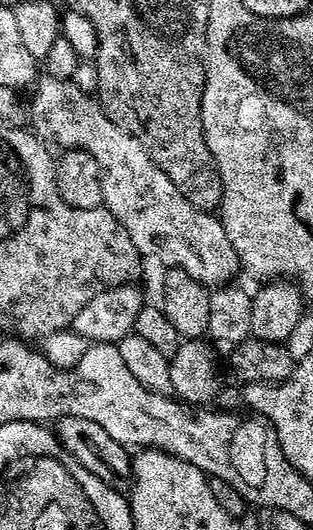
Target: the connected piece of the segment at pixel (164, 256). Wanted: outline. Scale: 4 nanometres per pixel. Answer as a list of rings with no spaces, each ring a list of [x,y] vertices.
[[[38,77],[32,91],[33,99],[30,102],[28,99],[27,102],[27,118],[33,121],[32,129],[41,136],[49,133],[65,150],[82,150],[95,156],[95,164],[99,164],[101,173],[101,200],[104,209],[109,210],[111,216],[115,216],[115,220],[123,224],[123,228],[127,228],[127,236],[131,236],[131,244],[135,244],[142,259],[154,258],[155,261],[162,262],[162,267],[187,272],[187,276],[199,280],[206,288],[230,285],[236,279],[233,277],[241,270],[241,261],[235,248],[231,248],[231,240],[227,240],[227,232],[223,232],[220,217],[216,213],[192,206],[185,199],[185,194],[179,192],[175,184],[171,184],[171,180],[161,171],[159,164],[151,160],[143,144],[139,144],[135,136],[115,125],[105,115],[105,109],[101,107],[100,101],[92,93],[84,94],[75,83],[76,81],[68,78]]]

